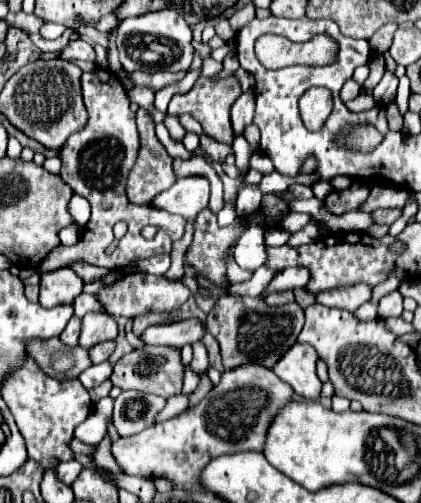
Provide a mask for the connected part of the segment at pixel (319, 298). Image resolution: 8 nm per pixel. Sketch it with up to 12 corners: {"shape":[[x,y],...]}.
{"shape":[[364,283],[336,287],[315,297],[326,307],[356,311],[370,299]]}

